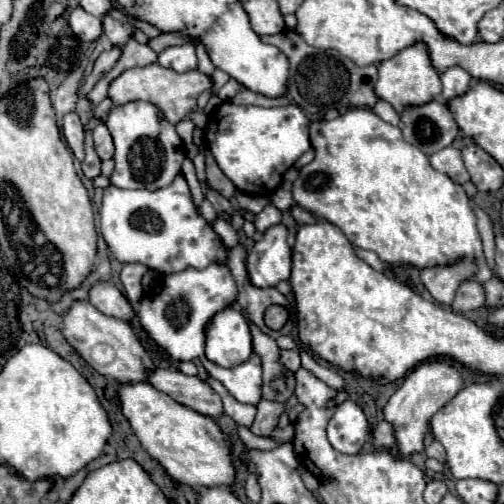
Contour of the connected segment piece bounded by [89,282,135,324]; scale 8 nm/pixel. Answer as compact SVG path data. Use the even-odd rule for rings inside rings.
M101 282L101 284L93 286L91 292L89 292L89 302L91 302L99 312L103 312L105 316L123 320L123 322L127 322L127 324L129 324L129 320L133 320L133 316L135 316L129 300L127 300L127 298L117 290L117 286L111 284L111 282Z

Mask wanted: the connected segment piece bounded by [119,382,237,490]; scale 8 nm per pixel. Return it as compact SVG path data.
M149 382L123 384L119 388L119 400L141 446L159 460L171 478L195 490L235 486L237 470L231 458L231 438L209 416L177 404L165 392L157 392Z

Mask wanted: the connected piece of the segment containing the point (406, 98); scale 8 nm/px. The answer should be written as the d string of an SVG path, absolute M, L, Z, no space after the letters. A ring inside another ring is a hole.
M413 44L405 50L401 50L397 56L393 56L393 60L385 60L379 64L379 78L375 84L375 94L389 102L397 114L401 114L405 108L415 108L415 106L423 106L429 104L431 100L435 100L441 94L441 78L435 72L427 48L423 44Z

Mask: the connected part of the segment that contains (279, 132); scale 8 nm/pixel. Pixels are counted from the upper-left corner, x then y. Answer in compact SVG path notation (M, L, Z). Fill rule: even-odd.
M223 102L209 112L205 140L219 168L245 194L271 194L283 180L283 174L311 148L309 120L295 104L285 108L237 106Z

